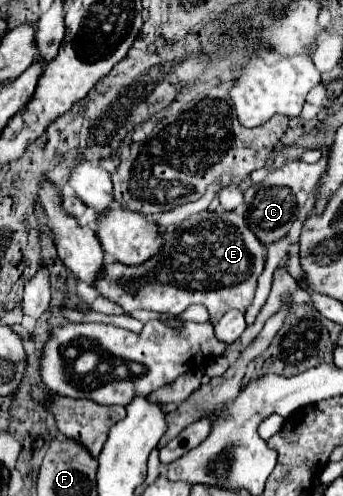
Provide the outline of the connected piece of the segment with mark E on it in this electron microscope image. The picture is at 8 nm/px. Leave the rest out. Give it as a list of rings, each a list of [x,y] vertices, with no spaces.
[[[217,207],[217,211],[201,211],[197,215],[187,217],[173,233],[167,235],[165,243],[161,245],[159,253],[155,253],[151,259],[143,261],[141,265],[125,265],[125,263],[103,263],[101,265],[101,275],[93,283],[93,289],[123,307],[125,313],[135,311],[135,309],[147,309],[155,311],[161,315],[167,315],[163,323],[167,327],[181,327],[183,321],[179,315],[195,303],[201,303],[209,311],[209,321],[217,323],[229,309],[237,309],[245,313],[249,305],[253,303],[255,287],[257,287],[257,277],[261,275],[265,267],[265,247],[257,239],[257,235],[249,229],[247,221],[237,213],[237,211],[225,211],[223,207]]]

